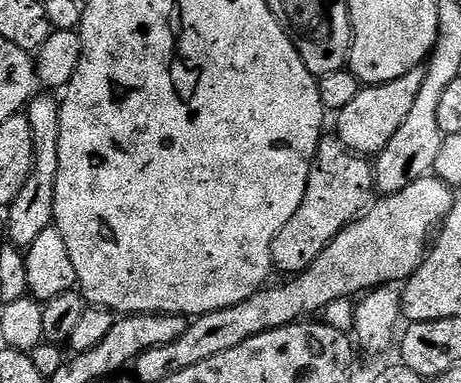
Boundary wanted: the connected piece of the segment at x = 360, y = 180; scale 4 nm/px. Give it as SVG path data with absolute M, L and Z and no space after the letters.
M327 135L320 140L315 152L315 162L309 171L309 183L305 187L305 199L297 207L297 215L277 231L271 248L271 264L283 275L304 273L329 247L329 243L351 221L367 212L376 196L375 170L370 160L356 155L339 142L338 136Z

